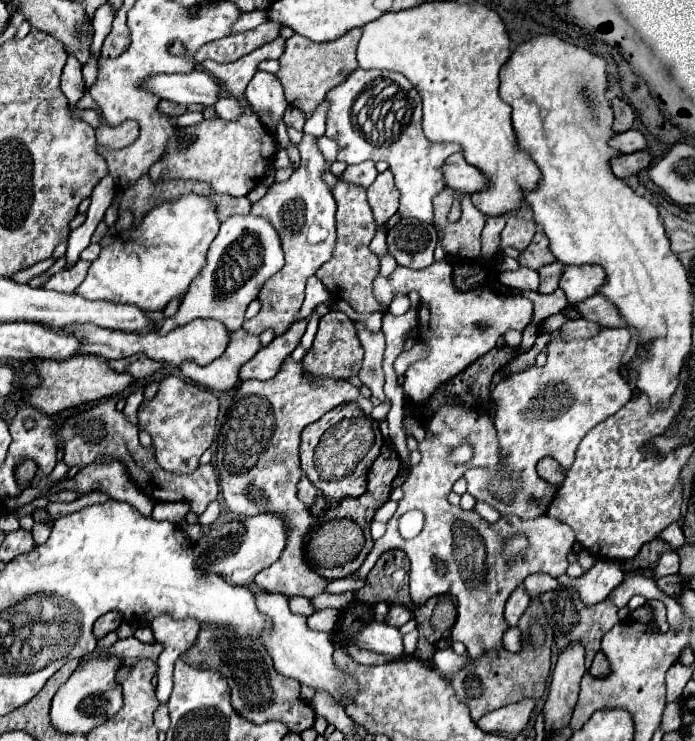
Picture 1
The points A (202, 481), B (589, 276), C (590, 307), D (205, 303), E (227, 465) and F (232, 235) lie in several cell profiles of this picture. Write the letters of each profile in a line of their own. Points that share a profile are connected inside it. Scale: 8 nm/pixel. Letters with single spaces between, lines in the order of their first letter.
A
B
C
D F
E

